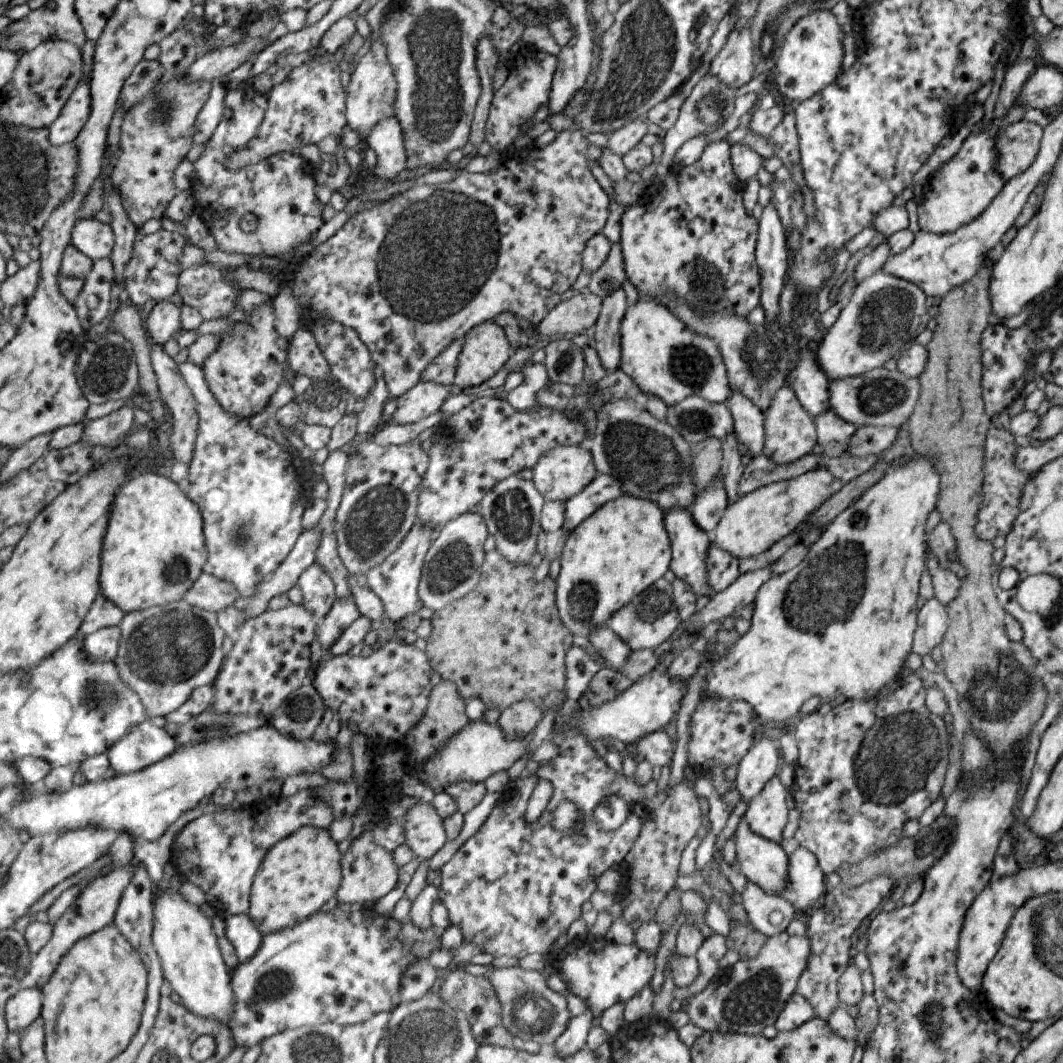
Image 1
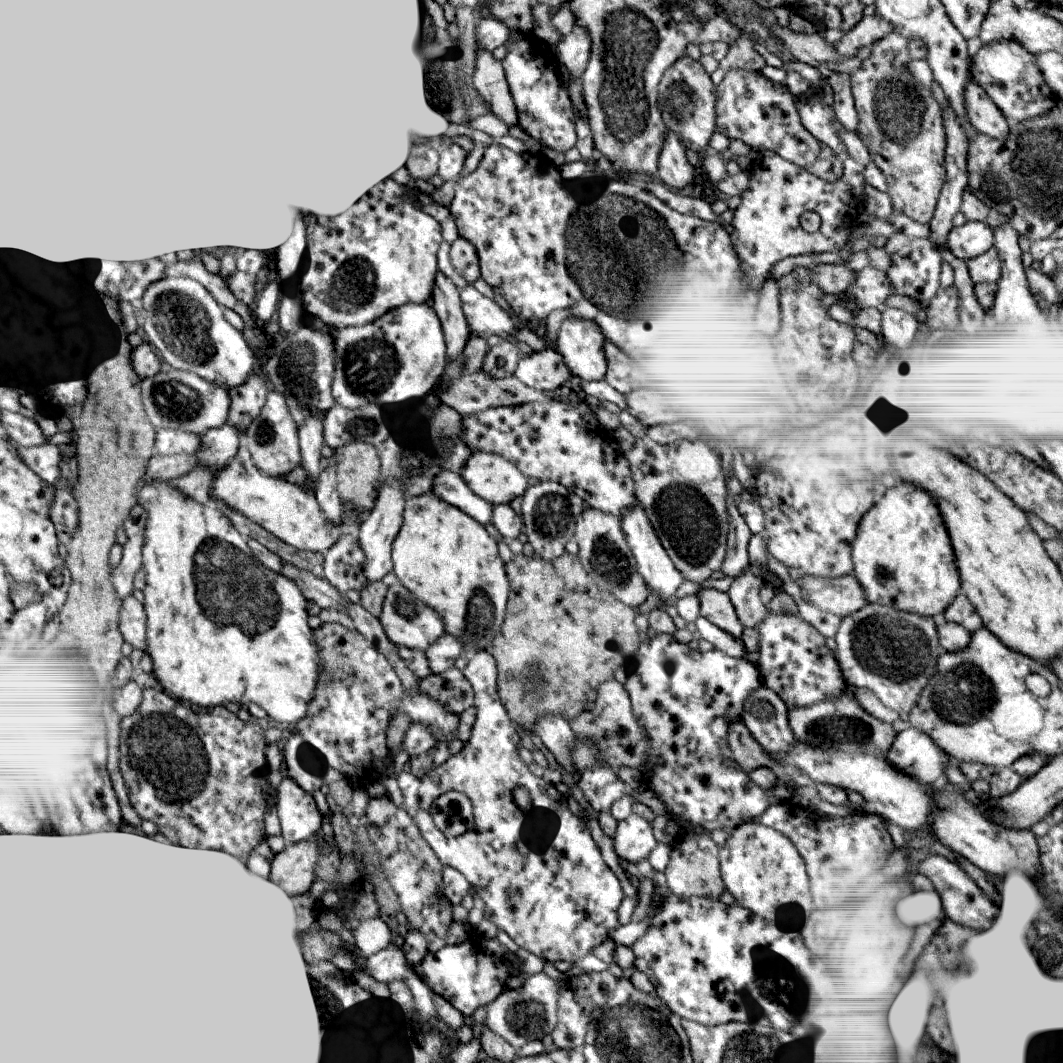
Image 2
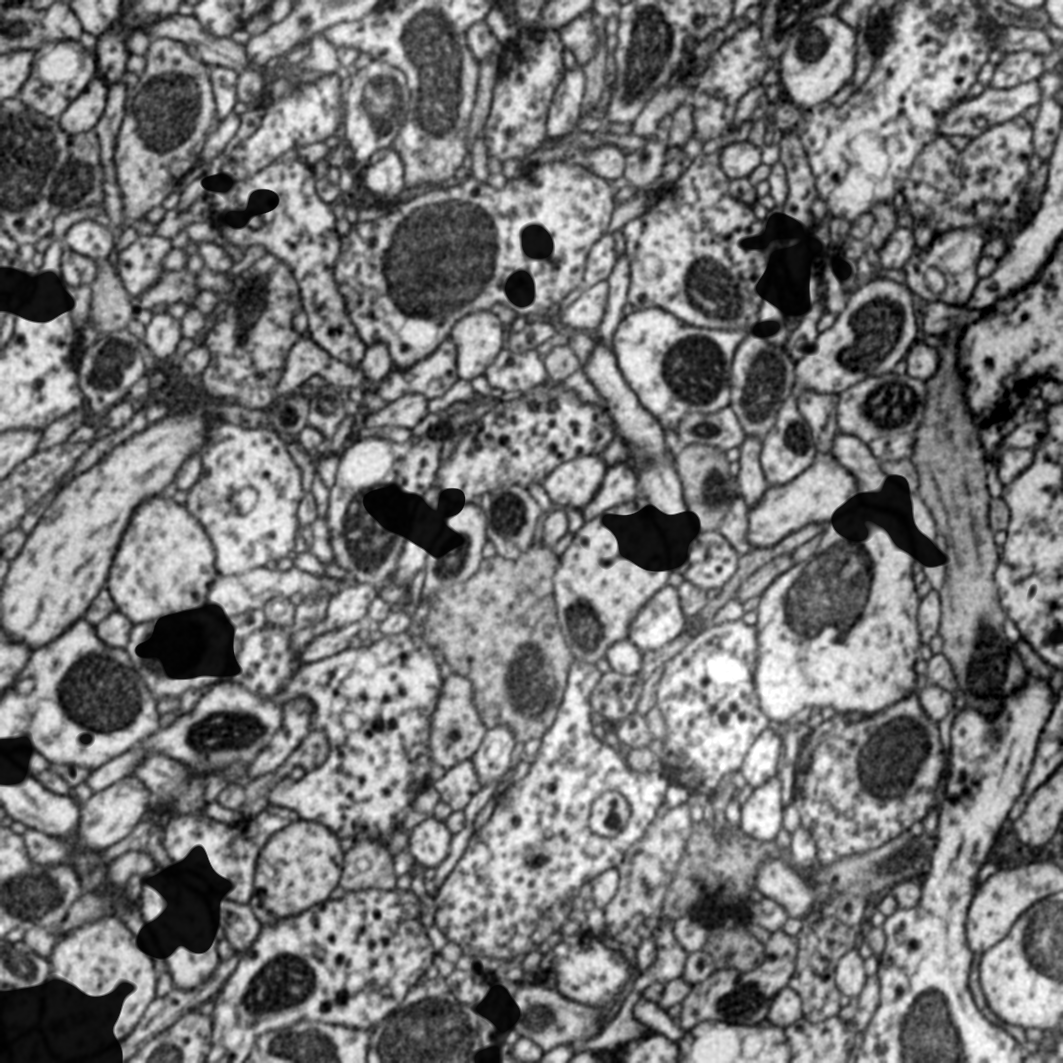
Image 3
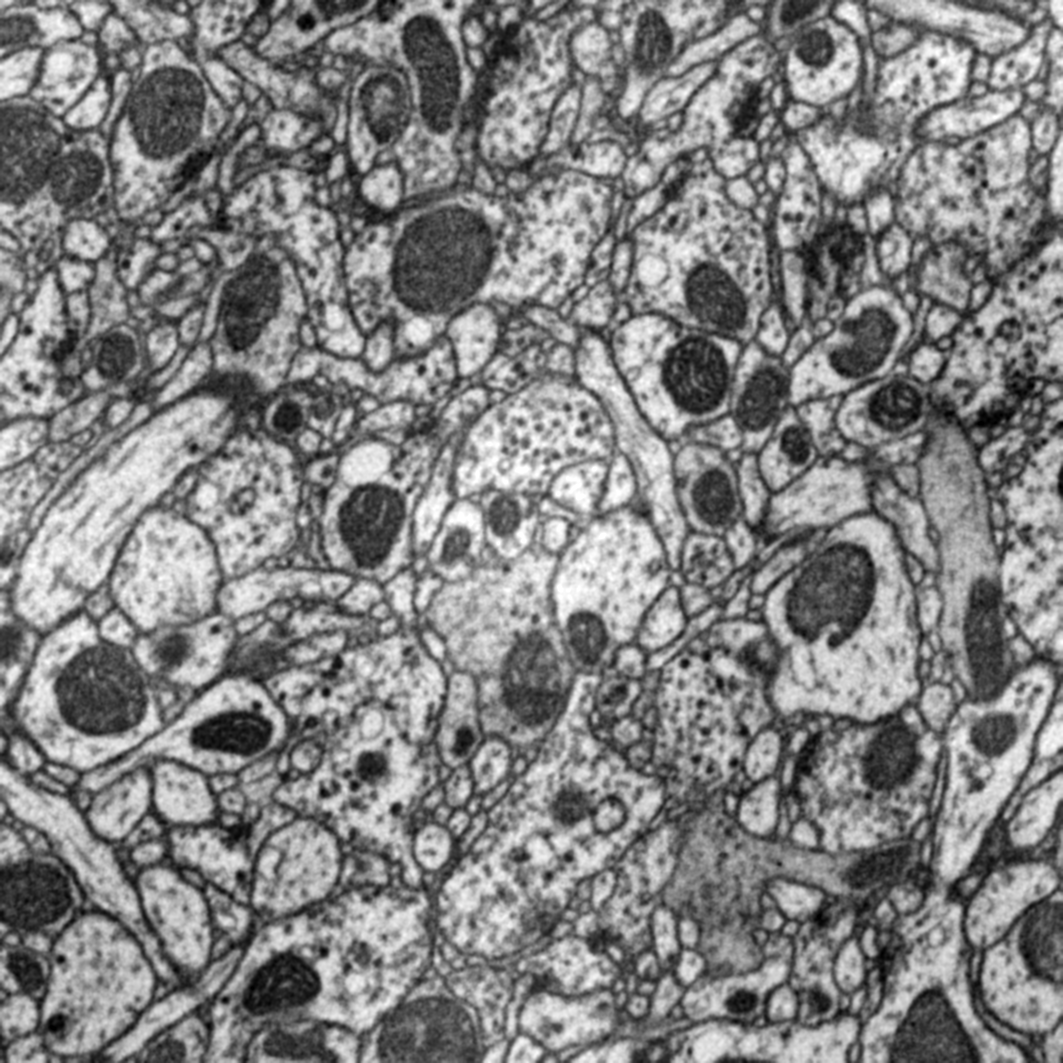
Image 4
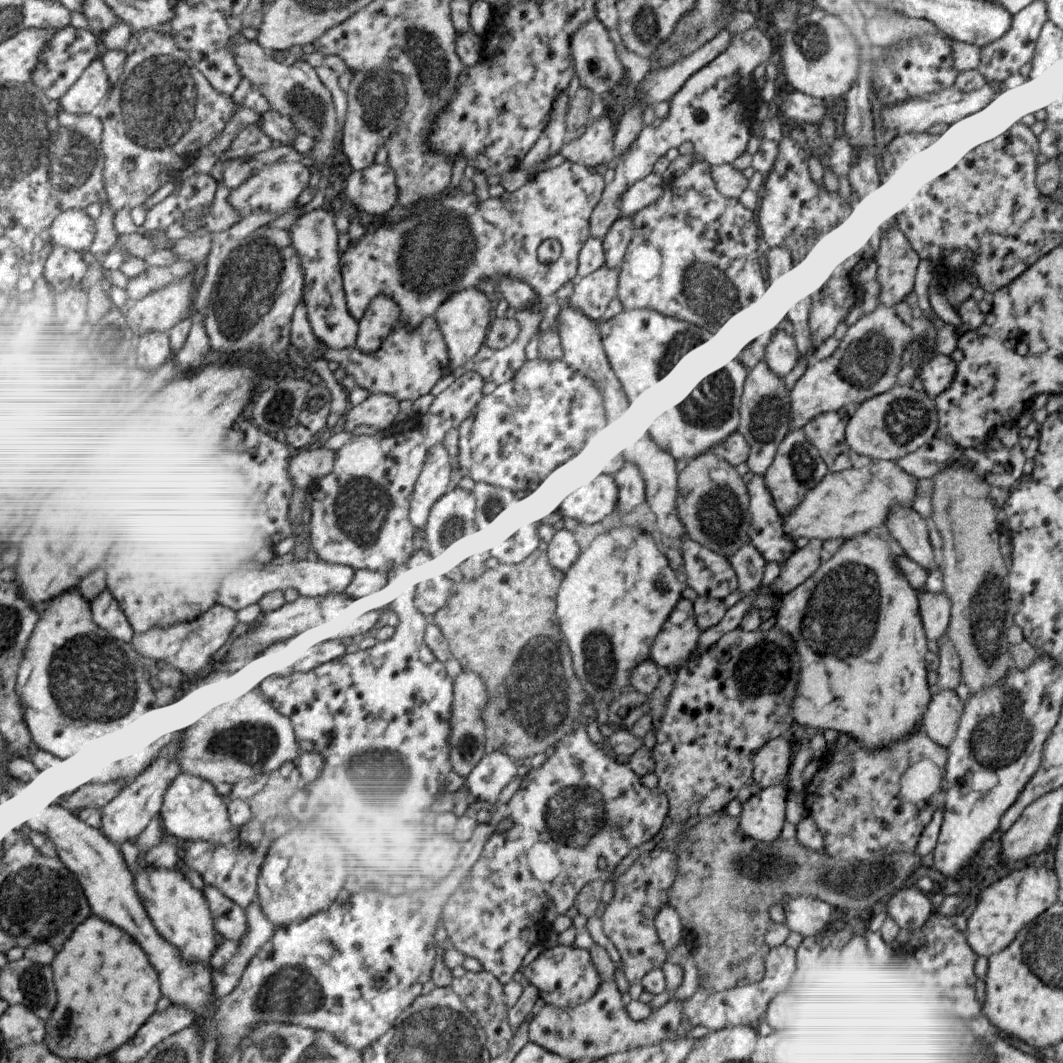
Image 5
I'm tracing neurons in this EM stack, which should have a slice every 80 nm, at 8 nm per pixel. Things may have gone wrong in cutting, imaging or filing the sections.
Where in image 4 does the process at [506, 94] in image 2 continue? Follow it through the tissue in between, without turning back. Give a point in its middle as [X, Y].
[565, 112]

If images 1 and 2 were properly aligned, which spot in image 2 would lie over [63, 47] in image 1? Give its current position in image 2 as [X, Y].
[999, 47]

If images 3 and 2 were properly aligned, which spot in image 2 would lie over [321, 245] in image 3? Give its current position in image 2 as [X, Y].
[741, 245]

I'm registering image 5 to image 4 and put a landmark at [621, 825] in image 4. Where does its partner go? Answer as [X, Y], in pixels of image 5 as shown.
[628, 835]

